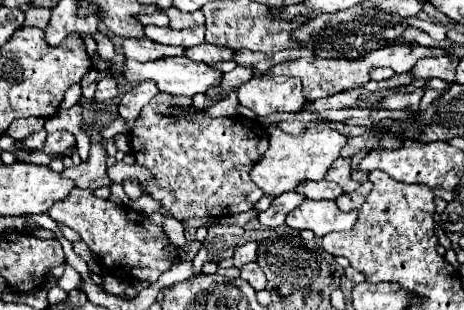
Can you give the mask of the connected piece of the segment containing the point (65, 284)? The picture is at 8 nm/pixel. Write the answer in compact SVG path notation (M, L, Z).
M68 266L68 268L66 268L66 272L64 272L64 276L58 280L58 286L68 294L68 292L72 292L72 290L80 284L80 280L82 280L82 278L80 278L80 274L78 274L72 266Z

